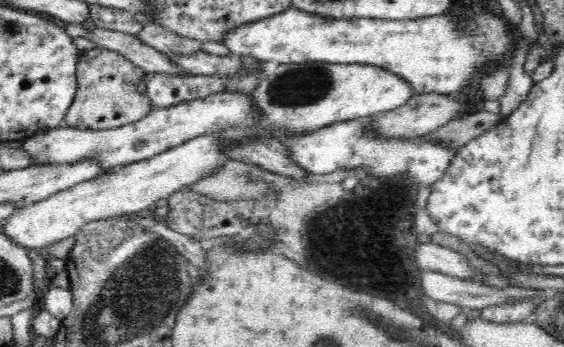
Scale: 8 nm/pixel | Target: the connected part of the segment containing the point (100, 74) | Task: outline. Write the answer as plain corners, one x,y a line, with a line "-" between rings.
97,46
79,52
77,91
65,114
65,123
68,127
103,131
139,121
153,108
147,92
137,91
137,85
145,75
141,67
136,67
119,52

